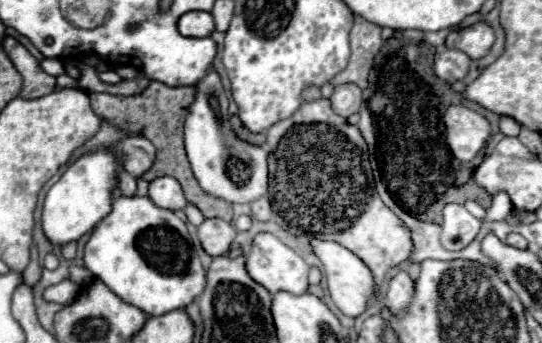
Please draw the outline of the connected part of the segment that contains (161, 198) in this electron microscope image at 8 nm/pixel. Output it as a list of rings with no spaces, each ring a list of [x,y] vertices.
[[[161,176],[161,178],[155,178],[153,182],[149,182],[149,198],[159,208],[167,208],[173,212],[185,210],[185,206],[187,206],[181,184],[169,176]]]

